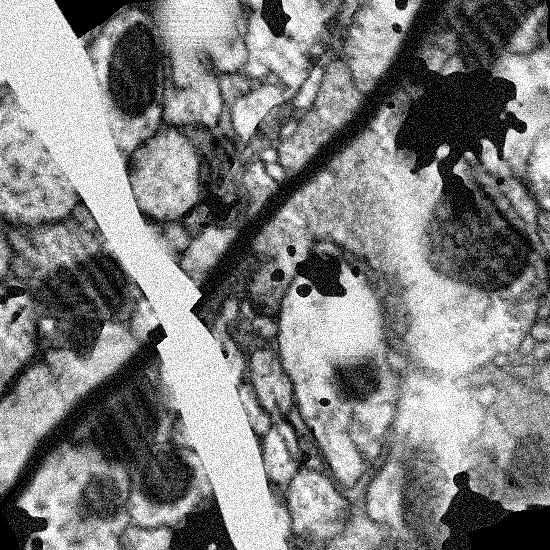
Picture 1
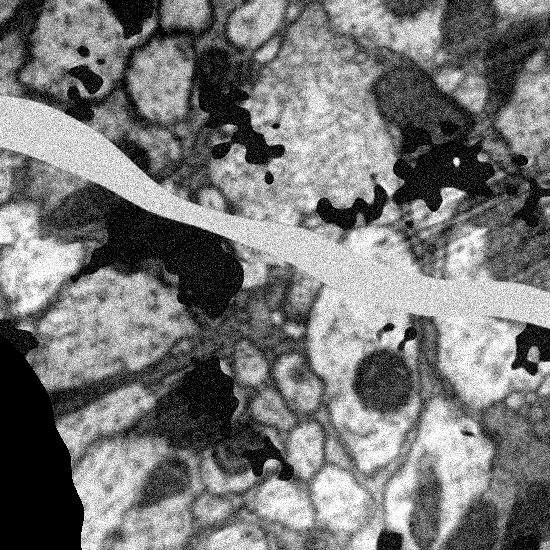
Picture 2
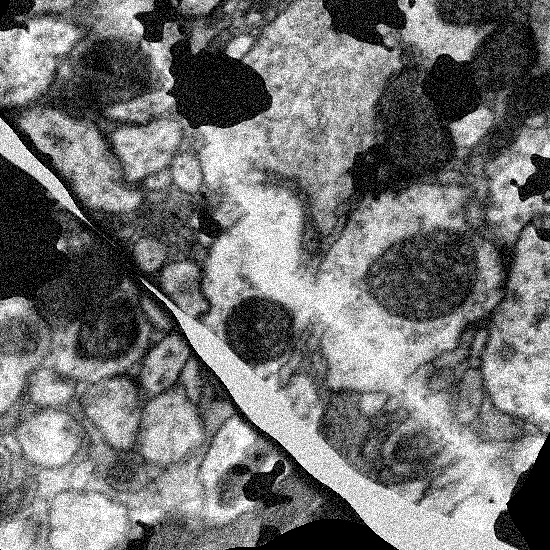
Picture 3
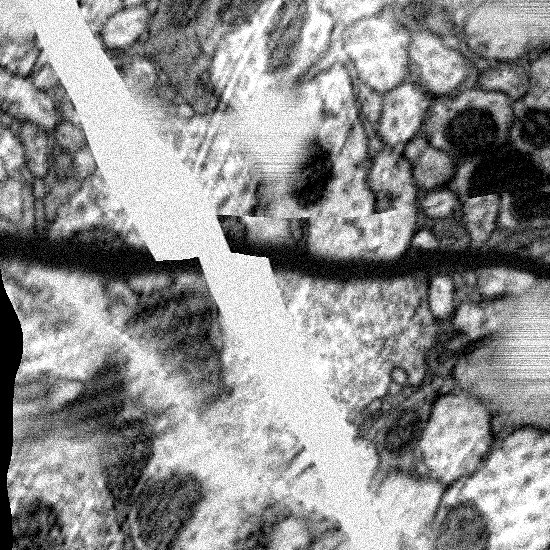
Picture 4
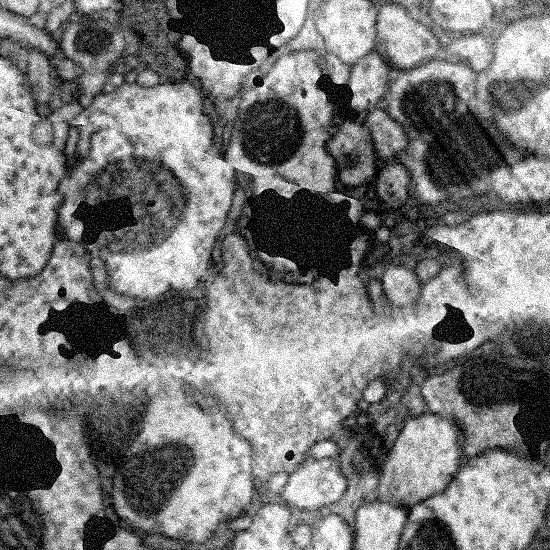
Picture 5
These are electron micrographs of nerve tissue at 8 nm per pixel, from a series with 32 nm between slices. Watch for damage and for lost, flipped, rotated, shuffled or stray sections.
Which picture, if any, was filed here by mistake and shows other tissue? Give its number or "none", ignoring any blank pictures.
none

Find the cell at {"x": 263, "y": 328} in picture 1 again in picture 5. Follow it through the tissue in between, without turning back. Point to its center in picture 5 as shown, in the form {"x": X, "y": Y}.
{"x": 371, "y": 220}

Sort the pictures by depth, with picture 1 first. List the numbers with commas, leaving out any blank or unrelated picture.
1, 4, 2, 5, 3

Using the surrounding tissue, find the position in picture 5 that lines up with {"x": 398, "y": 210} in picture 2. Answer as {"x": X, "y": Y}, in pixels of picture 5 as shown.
{"x": 222, "y": 255}

